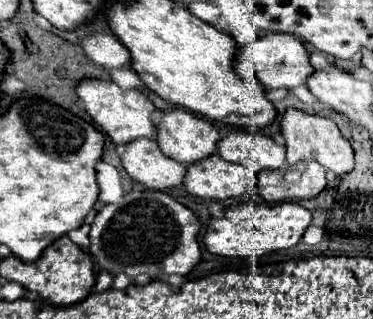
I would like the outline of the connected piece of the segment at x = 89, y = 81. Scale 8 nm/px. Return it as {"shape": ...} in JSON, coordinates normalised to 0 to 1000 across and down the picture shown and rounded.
{"shape":[[[220,245],[204,270],[209,307],[225,320],[231,351],[241,370],[284,414],[306,451],[338,451],[359,433],[408,433],[418,420],[413,382],[402,376],[408,351],[418,345],[408,320],[375,282],[332,282],[300,251],[257,251],[257,245]]]}

